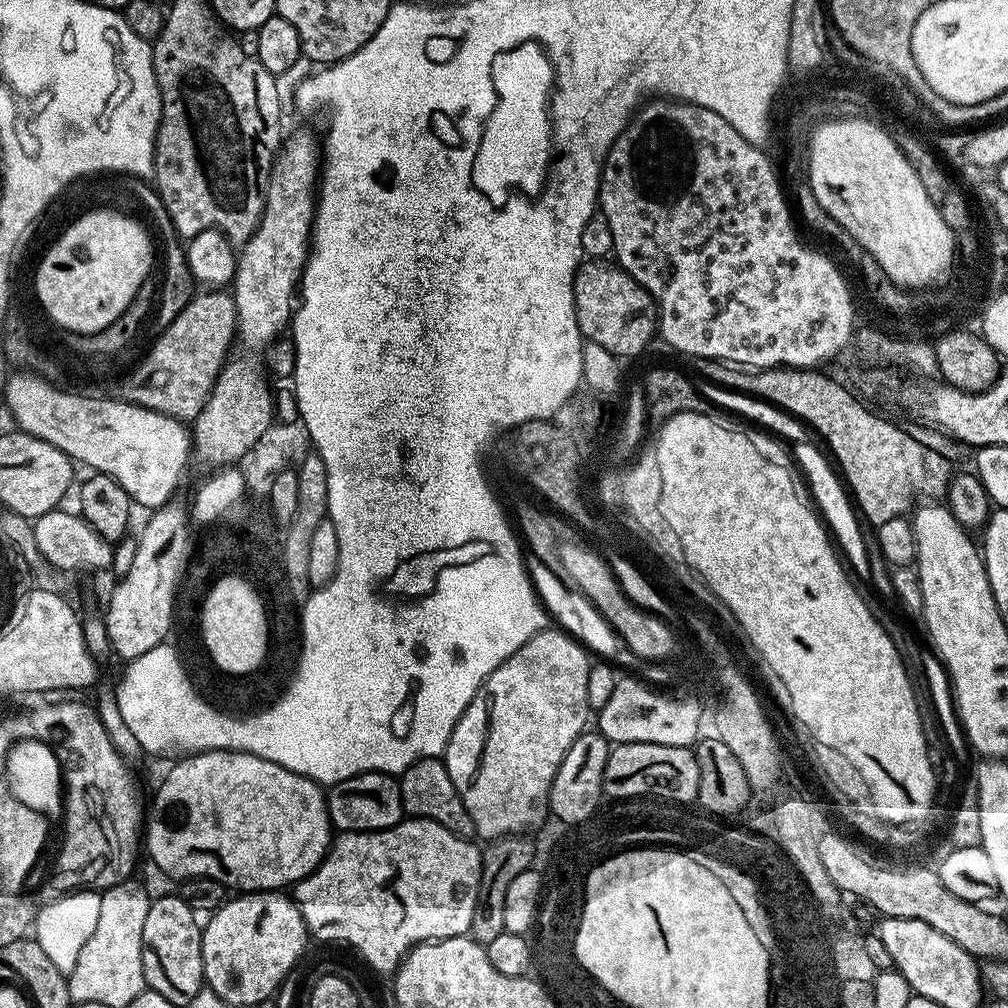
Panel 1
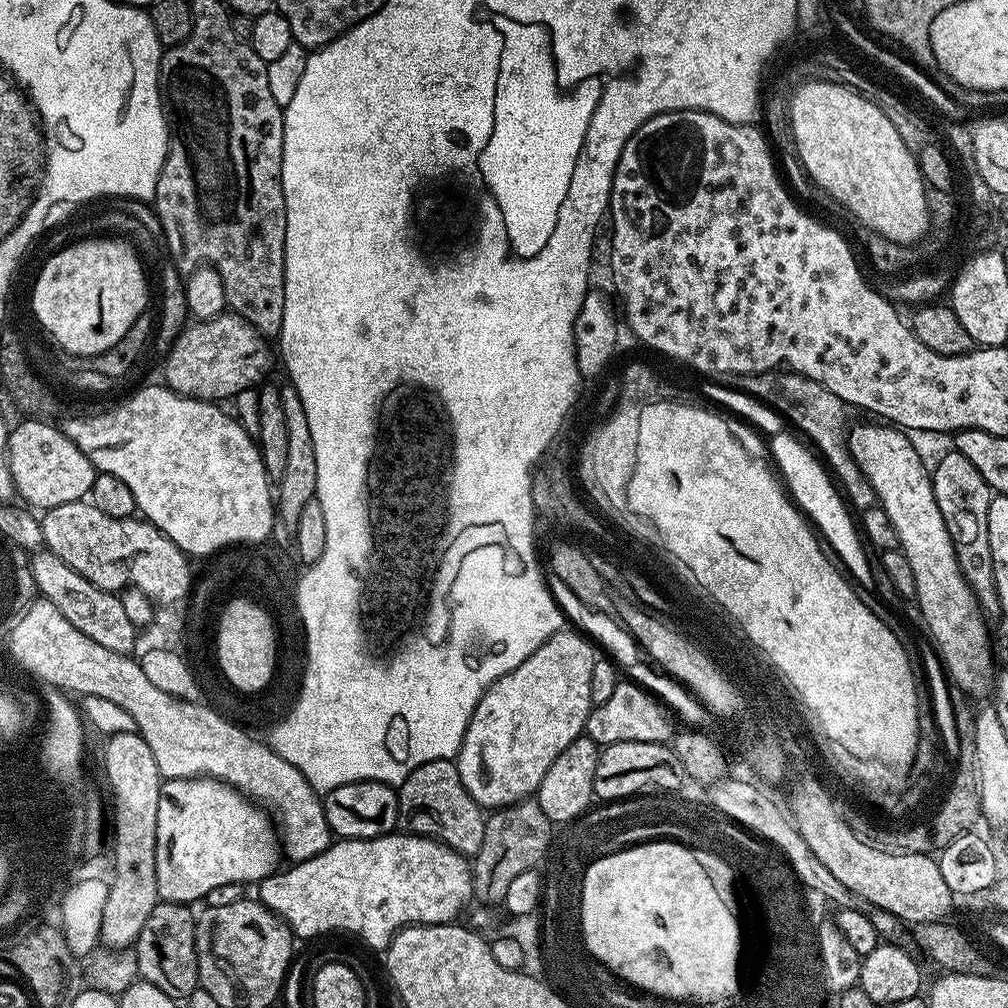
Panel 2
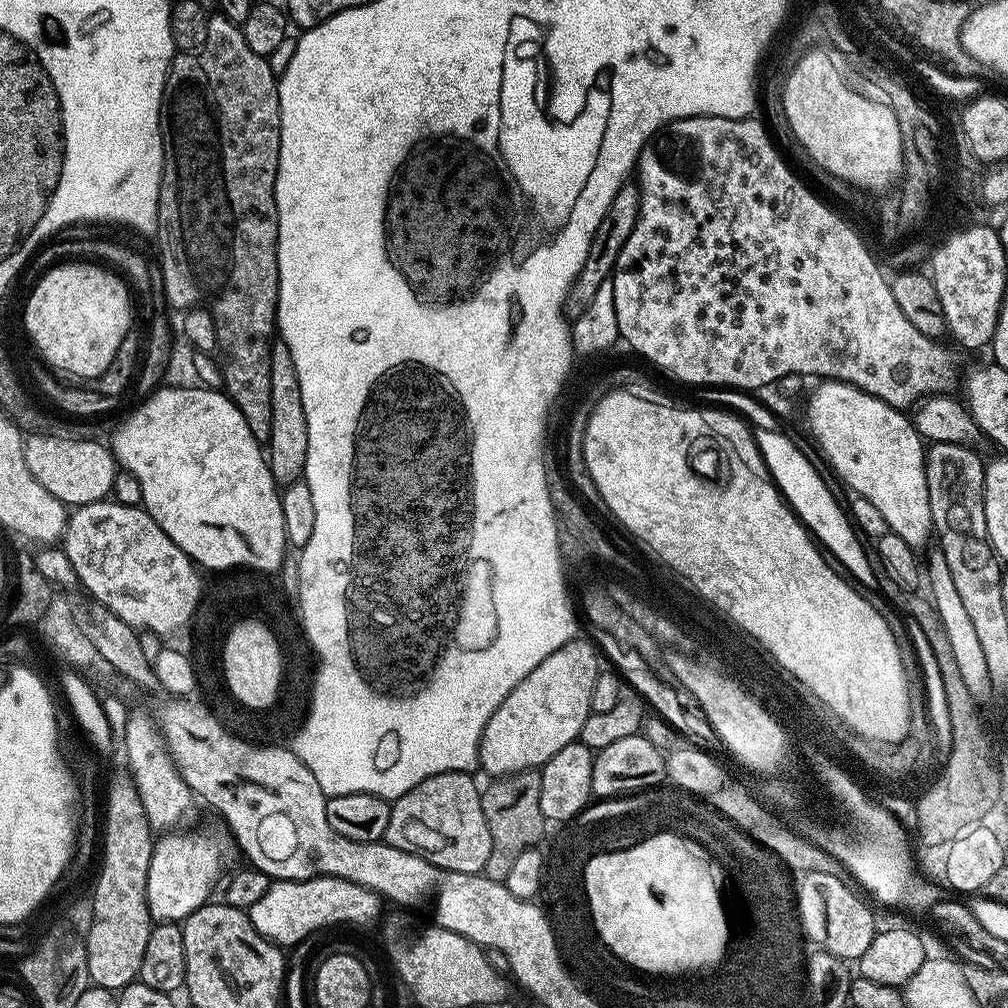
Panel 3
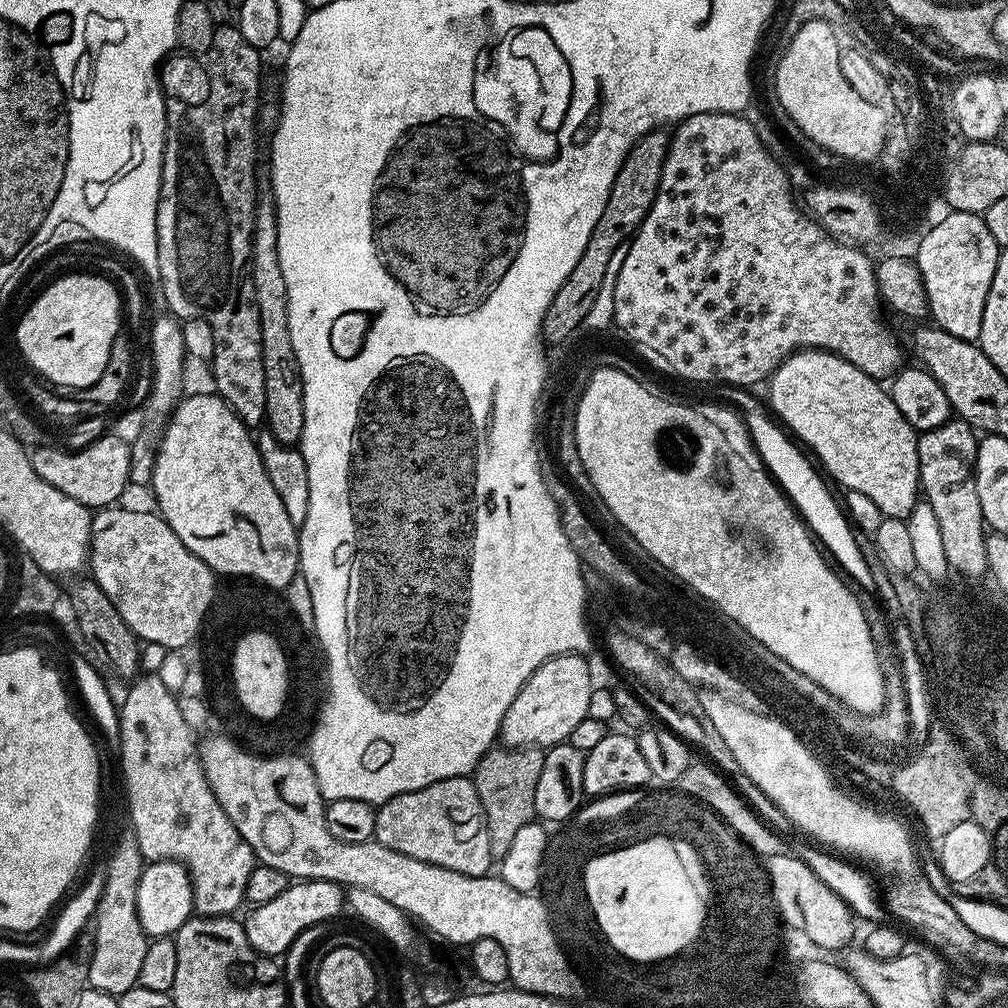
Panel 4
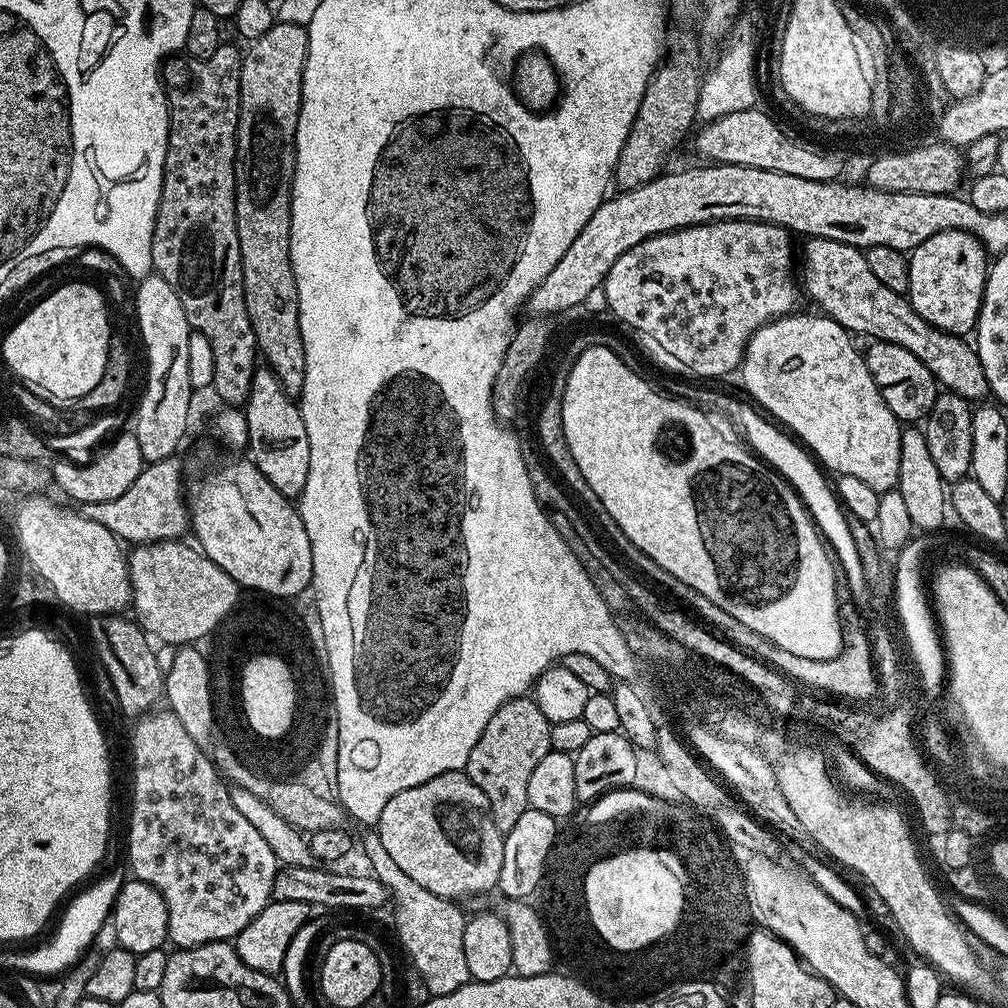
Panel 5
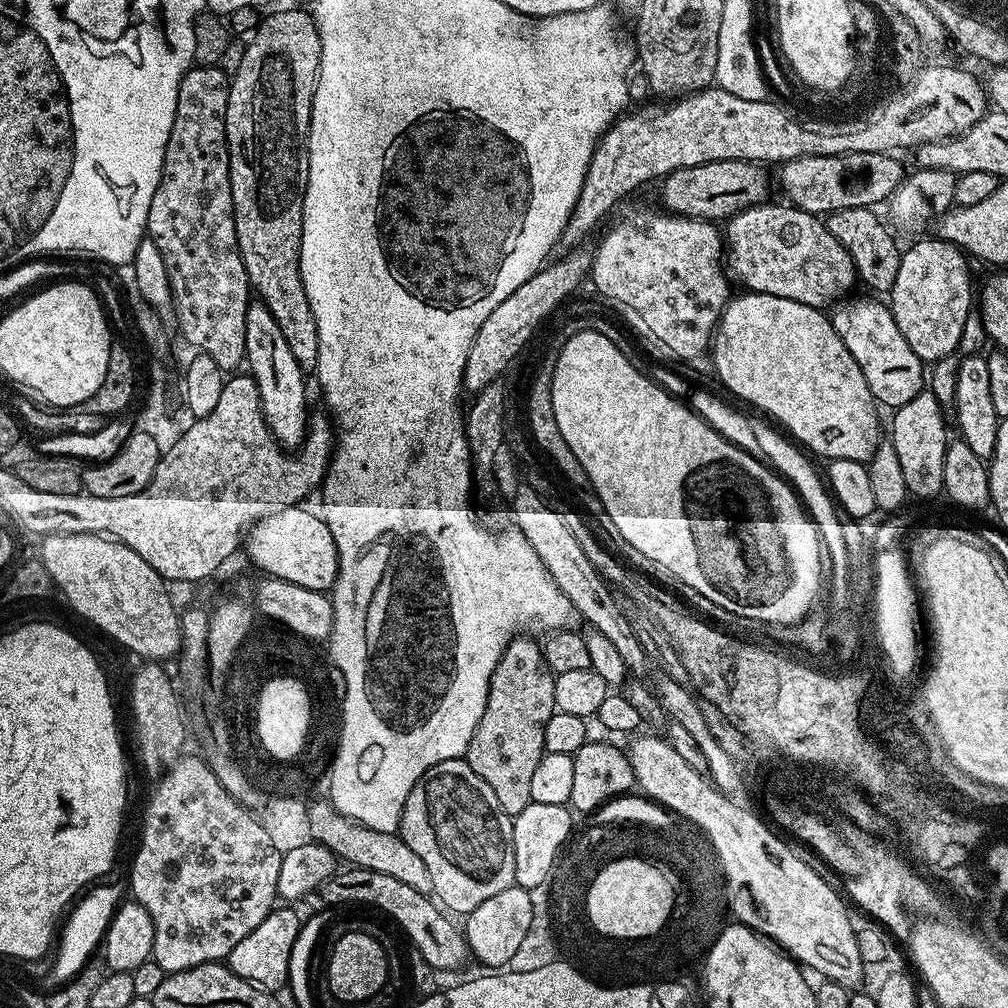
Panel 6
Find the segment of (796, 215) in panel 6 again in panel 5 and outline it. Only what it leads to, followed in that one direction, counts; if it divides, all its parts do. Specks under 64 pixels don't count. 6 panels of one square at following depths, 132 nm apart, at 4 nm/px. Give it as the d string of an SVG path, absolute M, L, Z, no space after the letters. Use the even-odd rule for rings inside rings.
M814 236L803 241L804 243L804 280L802 276L802 288L808 296L817 304L823 315L829 316L834 322L838 322L849 332L865 332L872 336L873 341L885 340L887 344L902 346L902 350L910 350L930 370L930 374L936 379L941 389L958 394L969 402L980 402L983 396L989 395L986 374L982 370L982 362L978 358L975 347L967 339L953 336L951 332L943 332L940 328L933 328L921 318L912 308L912 302L907 295L890 290L882 286L878 278L874 278L874 270L870 270L870 262L867 255L861 249L850 246L846 242L834 242L830 238Z

